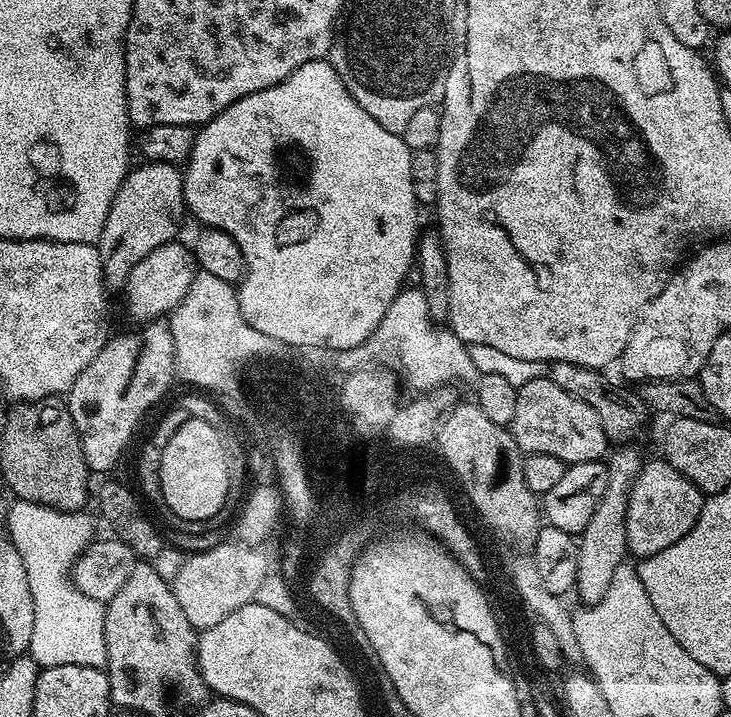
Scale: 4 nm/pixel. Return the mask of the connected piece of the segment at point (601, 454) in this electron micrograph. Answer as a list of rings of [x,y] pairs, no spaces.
[[[547,376],[522,385],[516,393],[518,403],[514,406],[510,431],[521,453],[554,454],[554,458],[562,458],[562,462],[567,465],[605,459],[610,441],[604,433],[599,414],[586,402],[562,390],[562,386]]]

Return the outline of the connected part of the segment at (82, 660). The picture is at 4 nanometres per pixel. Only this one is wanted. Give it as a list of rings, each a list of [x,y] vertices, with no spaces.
[[[16,500],[8,510],[7,535],[13,546],[22,554],[26,574],[30,582],[30,594],[34,598],[34,634],[30,634],[28,652],[41,669],[50,666],[90,666],[104,668],[108,663],[106,654],[106,634],[104,633],[105,605],[94,598],[86,598],[78,590],[71,577],[76,560],[94,538],[92,522],[83,511],[64,512],[40,503]]]

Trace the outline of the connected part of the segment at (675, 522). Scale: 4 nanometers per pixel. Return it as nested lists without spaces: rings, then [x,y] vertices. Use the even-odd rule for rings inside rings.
[[[663,458],[649,459],[640,469],[638,478],[632,484],[626,506],[626,538],[629,553],[633,557],[636,555],[637,558],[643,558],[658,554],[658,550],[666,550],[666,546],[674,546],[674,542],[678,542],[678,538],[685,536],[694,526],[694,522],[698,522],[698,514],[702,514],[705,499],[705,493],[700,492],[698,486],[694,486],[694,482],[690,482],[690,478],[678,474],[678,470],[674,470],[674,466],[670,466],[667,460]]]

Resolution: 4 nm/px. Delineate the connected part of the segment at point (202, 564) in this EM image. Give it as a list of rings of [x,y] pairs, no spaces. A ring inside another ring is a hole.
[[[235,543],[208,548],[197,556],[189,555],[177,567],[181,567],[177,572],[175,569],[171,581],[172,593],[174,598],[178,598],[178,606],[182,606],[182,614],[186,614],[192,627],[197,630],[218,626],[226,614],[253,603],[258,586],[262,586],[264,577],[269,575],[268,556],[263,552],[263,547]]]

